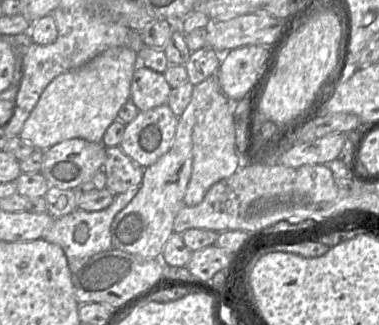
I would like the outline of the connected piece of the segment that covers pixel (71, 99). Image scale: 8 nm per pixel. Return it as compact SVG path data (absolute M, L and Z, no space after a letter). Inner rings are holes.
M114 47L85 65L57 76L40 95L18 136L39 150L73 138L102 142L121 107L130 101L131 82L138 65L138 53L127 47Z

